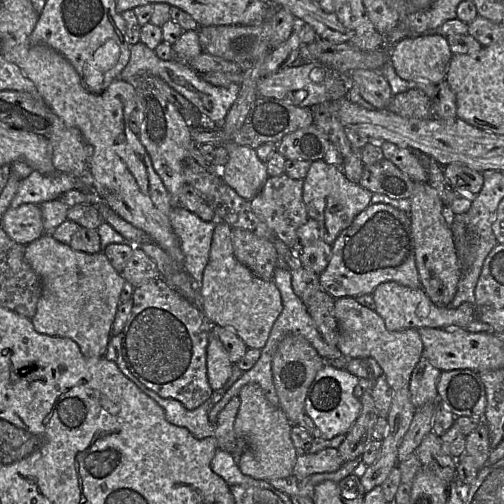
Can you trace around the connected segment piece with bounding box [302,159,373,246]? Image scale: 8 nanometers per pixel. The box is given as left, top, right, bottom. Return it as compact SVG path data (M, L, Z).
M323 159L311 163L303 180L302 198L308 217L317 222L321 238L330 246L338 235L351 225L354 218L371 203L372 194L358 183L349 181L341 167L327 164Z

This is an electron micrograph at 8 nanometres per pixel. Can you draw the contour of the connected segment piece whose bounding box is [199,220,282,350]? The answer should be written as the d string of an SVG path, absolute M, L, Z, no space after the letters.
M216 220L210 256L199 284L200 308L210 325L231 328L248 348L262 349L282 311L281 295L273 280L255 276L233 253L232 227Z

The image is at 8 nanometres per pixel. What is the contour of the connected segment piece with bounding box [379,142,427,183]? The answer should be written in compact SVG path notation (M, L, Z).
M382 142L379 145L384 159L395 164L414 182L427 182L427 172L417 152L406 147L399 147L391 142Z

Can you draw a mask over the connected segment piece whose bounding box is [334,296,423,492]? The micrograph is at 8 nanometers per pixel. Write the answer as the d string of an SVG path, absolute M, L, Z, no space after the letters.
M354 297L336 298L334 317L339 328L338 349L347 358L374 358L383 370L383 375L393 391L391 408L386 418L387 432L381 441L380 453L373 464L365 465L360 477L365 492L369 492L381 486L392 468L398 466L398 448L416 412L411 401L409 385L411 374L422 356L423 343L417 329L388 330L377 312L361 305Z

